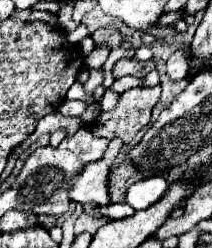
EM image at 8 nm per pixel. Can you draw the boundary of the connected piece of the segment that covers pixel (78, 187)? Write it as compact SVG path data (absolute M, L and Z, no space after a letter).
M113 139L105 151L105 155L95 161L89 163L79 177L75 177L75 187L69 191L69 197L75 203L93 203L93 205L109 205L111 197L109 197L109 173L111 173L111 165L117 157L117 153L121 151L123 143L121 139Z

